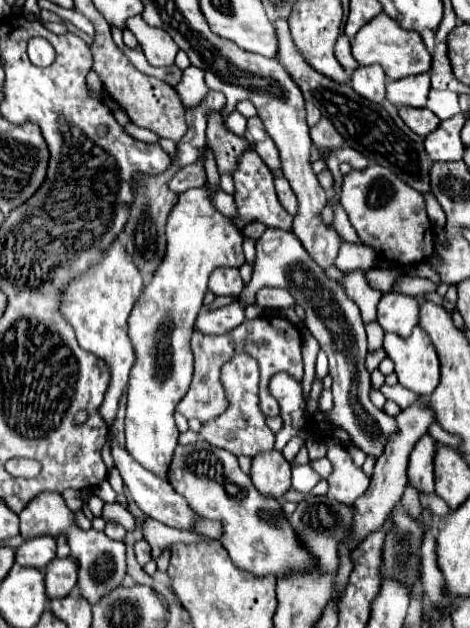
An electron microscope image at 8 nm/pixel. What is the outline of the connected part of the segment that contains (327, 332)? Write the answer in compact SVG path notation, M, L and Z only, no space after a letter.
M266 230L262 238L256 242L254 276L248 282L248 286L244 286L244 290L240 292L242 306L250 306L254 302L254 294L264 286L284 288L294 296L296 304L300 304L306 310L306 328L320 342L320 348L326 352L330 360L330 374L334 378L334 408L326 414L316 412L314 422L322 422L324 418L328 418L332 426L338 426L348 432L354 446L358 446L362 452L374 458L380 458L390 436L398 432L398 424L392 416L378 410L368 398L372 384L370 374L364 368L366 330L362 318L358 318L358 306L354 306L354 302L348 302L346 294L342 294L342 288L336 280L326 278L324 270L310 262L306 250L298 246L298 238L294 238L294 234L286 234L286 230Z

